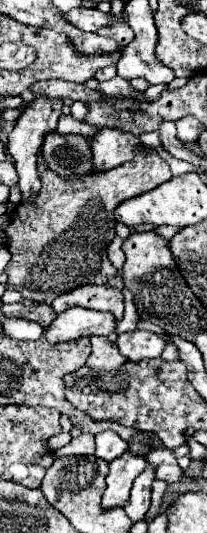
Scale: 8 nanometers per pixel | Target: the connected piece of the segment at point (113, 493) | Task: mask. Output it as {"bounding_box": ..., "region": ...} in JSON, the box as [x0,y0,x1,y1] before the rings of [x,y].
{"bounding_box":[102,453,146,511],"region":[[[124,453],[120,455],[120,459],[110,463],[110,471],[106,477],[106,491],[102,495],[104,511],[126,507],[130,499],[132,481],[144,471],[144,467],[146,467],[146,459],[132,453]]]}

